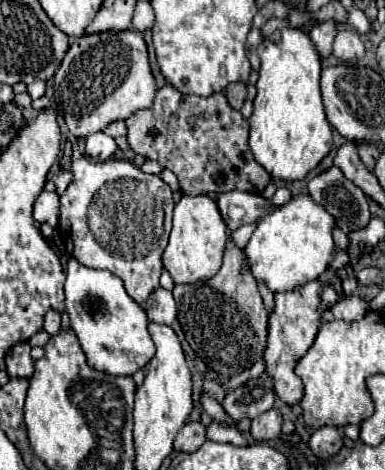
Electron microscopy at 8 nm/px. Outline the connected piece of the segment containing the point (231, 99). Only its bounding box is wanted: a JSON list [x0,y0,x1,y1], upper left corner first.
[226,82,246,110]

